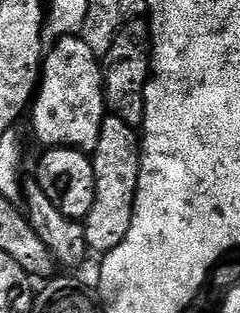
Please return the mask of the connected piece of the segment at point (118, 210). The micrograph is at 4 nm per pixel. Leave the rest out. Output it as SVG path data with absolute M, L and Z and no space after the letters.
M107 114L92 158L96 177L96 201L92 201L92 213L88 213L84 226L91 252L95 256L98 254L98 257L104 257L109 251L116 249L116 245L120 245L124 237L128 237L128 229L132 229L134 202L142 168L139 132L130 127L128 121Z

